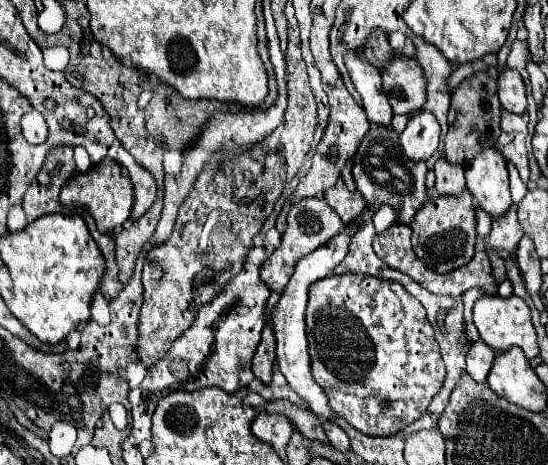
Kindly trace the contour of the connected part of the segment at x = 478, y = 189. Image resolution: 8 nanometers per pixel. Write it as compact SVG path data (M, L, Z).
M489 148L483 150L483 154L475 154L471 166L465 168L465 180L467 190L491 218L505 216L513 202L509 196L507 160L499 150Z

